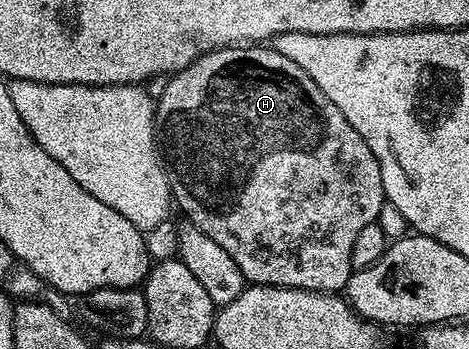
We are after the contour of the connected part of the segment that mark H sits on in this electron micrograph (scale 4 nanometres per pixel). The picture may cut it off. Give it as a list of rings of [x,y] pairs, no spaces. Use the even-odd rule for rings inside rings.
[[[242,44],[223,50],[212,50],[199,56],[187,68],[168,79],[169,82],[155,98],[153,116],[153,132],[157,136],[157,148],[161,155],[165,175],[169,177],[169,192],[172,201],[190,218],[192,229],[203,232],[239,264],[239,272],[243,272],[246,283],[254,286],[282,286],[283,288],[299,288],[314,290],[320,294],[332,294],[344,291],[349,277],[353,275],[351,264],[351,248],[355,245],[355,236],[367,224],[376,222],[379,212],[385,203],[383,176],[379,172],[379,160],[375,160],[375,152],[367,148],[367,140],[347,124],[347,116],[323,96],[319,84],[295,64],[295,60],[287,60],[279,51],[265,44]]]

